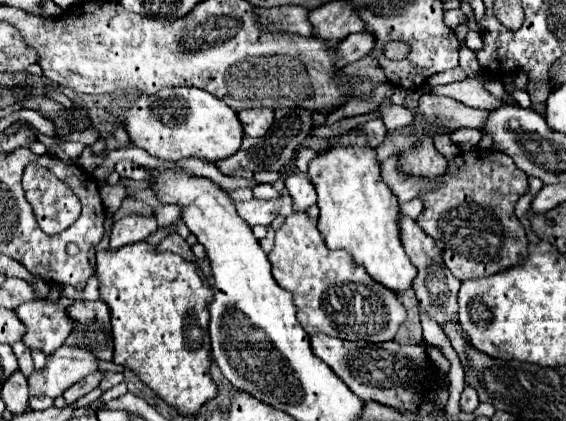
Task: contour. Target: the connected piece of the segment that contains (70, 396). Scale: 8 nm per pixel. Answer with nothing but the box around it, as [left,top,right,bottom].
[64,370,102,404]

